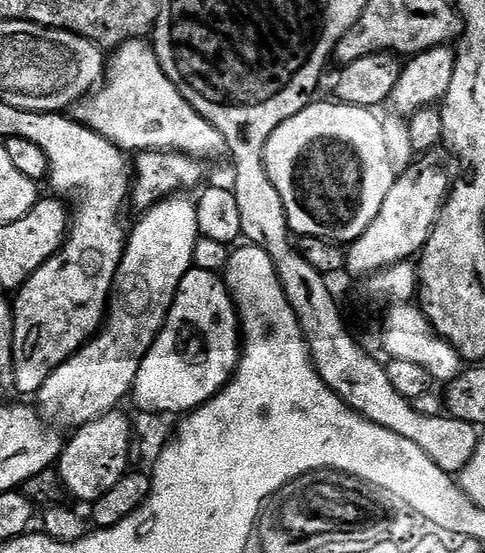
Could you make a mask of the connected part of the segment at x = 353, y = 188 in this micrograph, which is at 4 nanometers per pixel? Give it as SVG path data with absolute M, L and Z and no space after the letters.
M313 102L294 114L294 118L282 122L282 126L278 126L278 130L274 130L266 142L264 169L270 182L274 182L274 190L282 194L282 206L286 206L289 229L297 237L326 238L347 246L366 234L374 218L378 218L384 209L386 194L390 194L394 186L398 170L394 162L390 162L385 121L380 121L373 109L331 103Z

